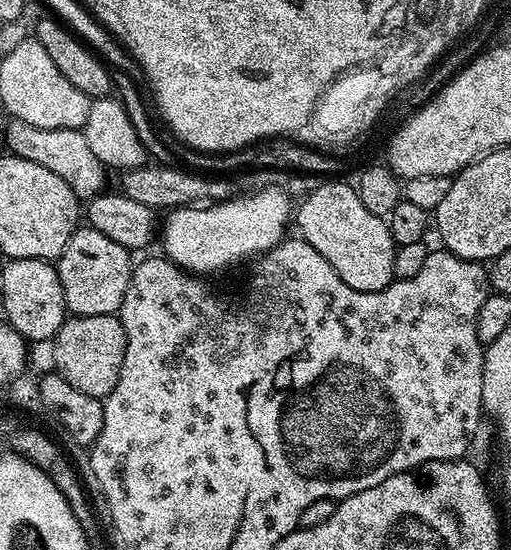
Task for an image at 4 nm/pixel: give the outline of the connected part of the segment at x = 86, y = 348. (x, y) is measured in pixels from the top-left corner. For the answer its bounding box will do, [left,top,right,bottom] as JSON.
[51,315,127,401]

